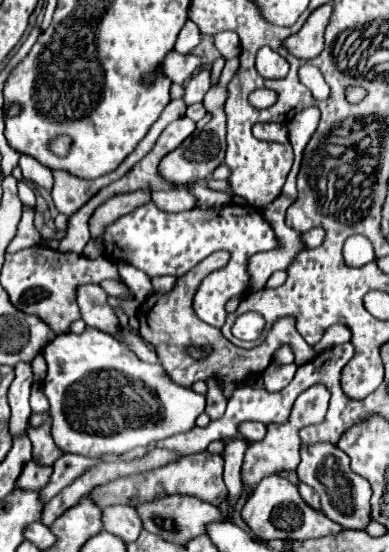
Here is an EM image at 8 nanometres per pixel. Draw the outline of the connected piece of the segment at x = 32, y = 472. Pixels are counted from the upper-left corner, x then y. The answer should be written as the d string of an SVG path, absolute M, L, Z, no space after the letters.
M30 460L24 466L24 470L22 470L20 478L18 478L18 488L22 488L22 490L40 490L40 488L44 488L48 484L50 474L52 474L50 466L42 466L42 464Z

